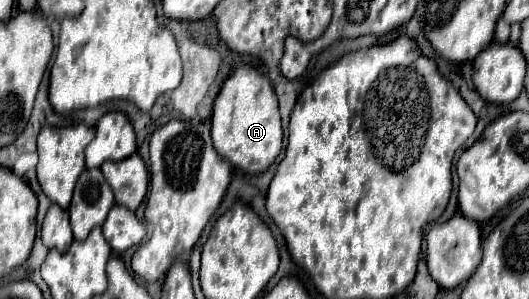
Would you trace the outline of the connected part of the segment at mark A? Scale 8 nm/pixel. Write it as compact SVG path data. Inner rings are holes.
M241 65L223 83L213 107L211 137L219 157L227 159L235 169L241 169L249 175L259 175L273 165L283 147L283 129L277 95L271 87L271 81L263 73Z

